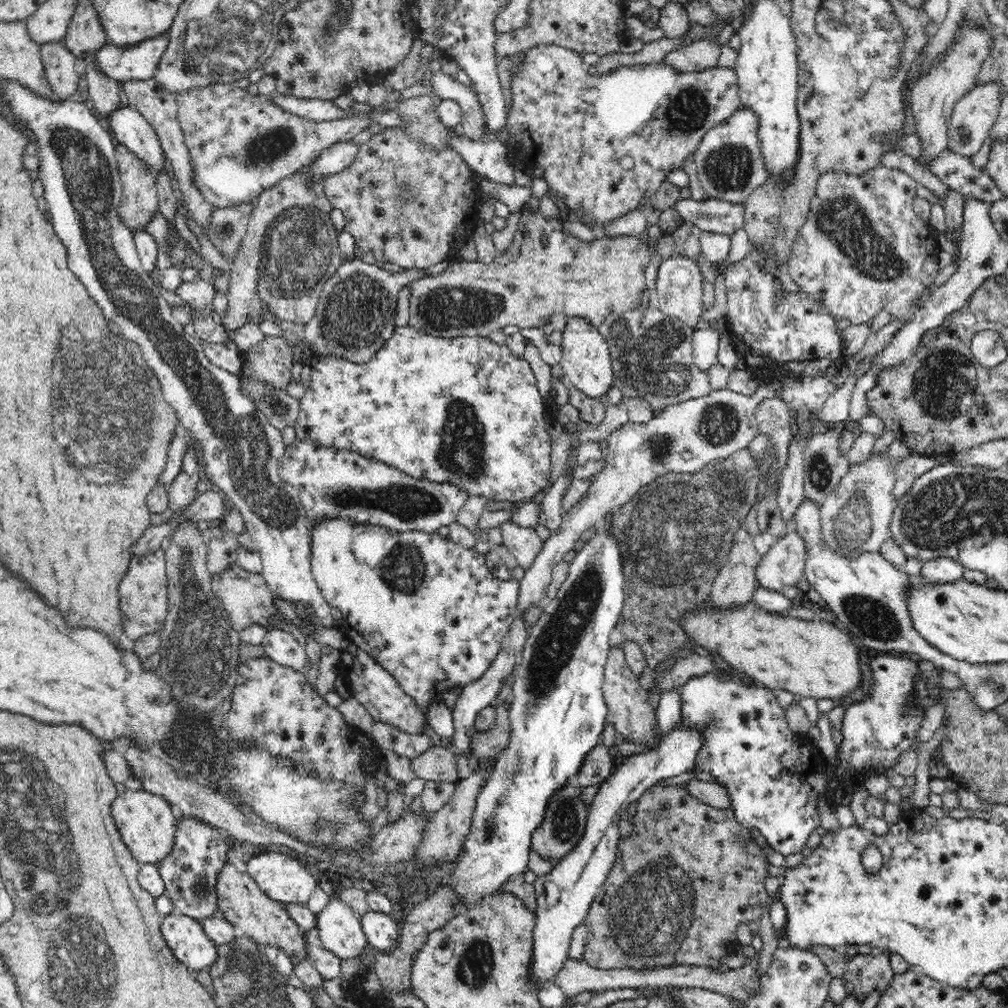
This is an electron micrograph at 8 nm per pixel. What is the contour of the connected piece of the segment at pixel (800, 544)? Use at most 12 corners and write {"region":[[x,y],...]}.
{"region":[[792,528],[760,557],[757,584],[804,585],[806,545]]}

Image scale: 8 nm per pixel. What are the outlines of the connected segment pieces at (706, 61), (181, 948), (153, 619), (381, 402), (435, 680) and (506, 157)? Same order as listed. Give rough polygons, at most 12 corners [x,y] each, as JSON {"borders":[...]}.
{"borders":[[[702,39],[666,54],[676,71],[718,67],[721,45]],[[173,912],[160,930],[191,971],[211,967],[217,946],[197,919]],[[165,550],[134,555],[118,592],[124,636],[158,633],[169,609]],[[410,326],[315,355],[296,438],[468,496],[550,486],[532,368]],[[324,518],[311,570],[426,714],[480,678],[519,582],[449,536]],[[450,131],[465,167],[514,185],[514,154],[498,139],[474,141]]]}

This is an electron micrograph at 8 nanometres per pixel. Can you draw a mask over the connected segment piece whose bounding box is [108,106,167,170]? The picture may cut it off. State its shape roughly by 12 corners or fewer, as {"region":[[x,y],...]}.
{"region":[[130,106],[108,118],[120,144],[151,170],[167,157],[152,126]]}

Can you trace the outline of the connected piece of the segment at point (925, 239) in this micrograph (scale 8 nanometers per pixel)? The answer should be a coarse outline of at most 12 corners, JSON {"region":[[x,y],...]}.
{"region":[[822,173],[786,268],[852,326],[905,324],[938,242],[917,182]]}

